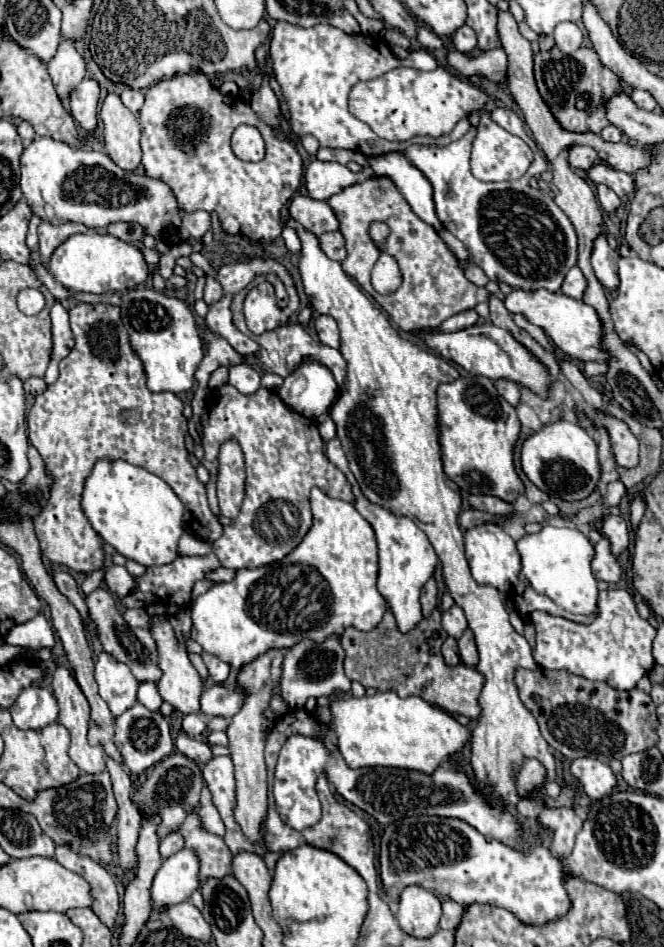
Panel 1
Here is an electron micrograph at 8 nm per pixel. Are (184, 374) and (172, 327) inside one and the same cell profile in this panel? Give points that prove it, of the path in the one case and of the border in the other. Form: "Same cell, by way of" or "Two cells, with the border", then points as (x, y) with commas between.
Same cell, by way of (172, 371), (179, 334)

